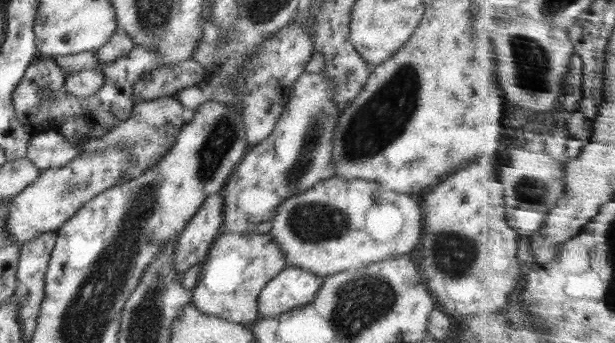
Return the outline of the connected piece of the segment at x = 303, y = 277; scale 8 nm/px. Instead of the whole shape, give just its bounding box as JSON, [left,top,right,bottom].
[258,266,323,318]

